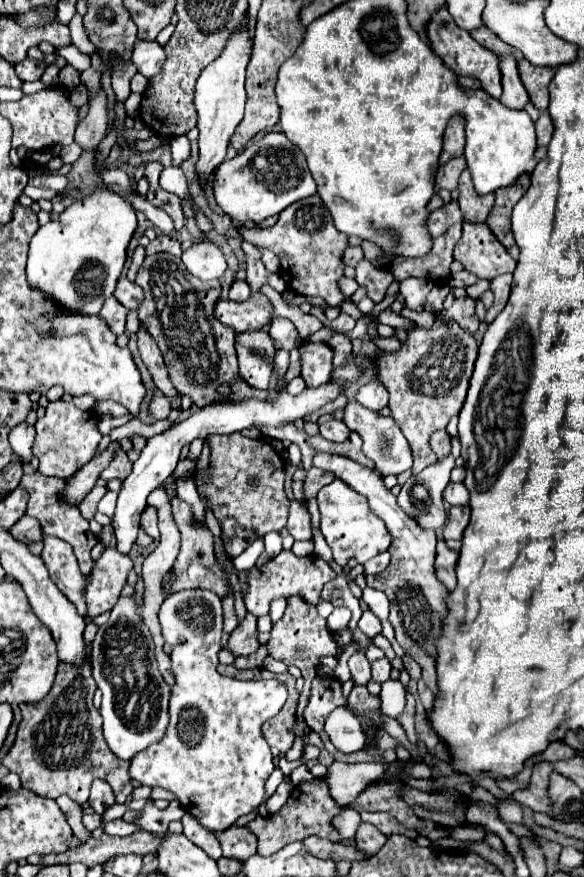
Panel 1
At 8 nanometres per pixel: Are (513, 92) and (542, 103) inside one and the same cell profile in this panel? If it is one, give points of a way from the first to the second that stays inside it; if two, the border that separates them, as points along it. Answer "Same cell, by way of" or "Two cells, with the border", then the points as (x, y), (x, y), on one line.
Two cells, with the border (518, 57), (517, 63), (519, 75), (522, 79), (522, 84), (526, 87), (526, 90), (528, 91), (528, 96), (531, 98), (531, 102)

